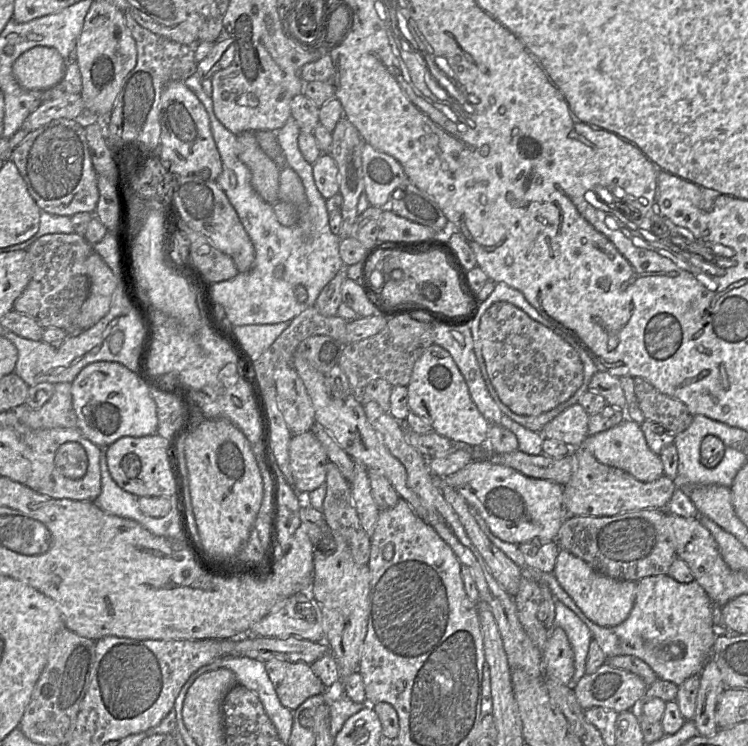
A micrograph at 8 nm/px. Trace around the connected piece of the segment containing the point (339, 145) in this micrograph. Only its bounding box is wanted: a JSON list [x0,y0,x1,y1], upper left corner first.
[329,116,365,241]

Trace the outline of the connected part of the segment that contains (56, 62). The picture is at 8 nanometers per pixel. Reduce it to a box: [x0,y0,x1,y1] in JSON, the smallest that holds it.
[12,46,66,91]

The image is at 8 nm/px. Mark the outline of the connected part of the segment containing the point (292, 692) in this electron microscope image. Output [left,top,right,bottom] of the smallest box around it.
[265,659,326,711]

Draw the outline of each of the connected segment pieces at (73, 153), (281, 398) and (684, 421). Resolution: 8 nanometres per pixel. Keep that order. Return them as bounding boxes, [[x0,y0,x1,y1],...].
[[10,118,99,217],[275,366,315,435],[633,377,693,435]]

